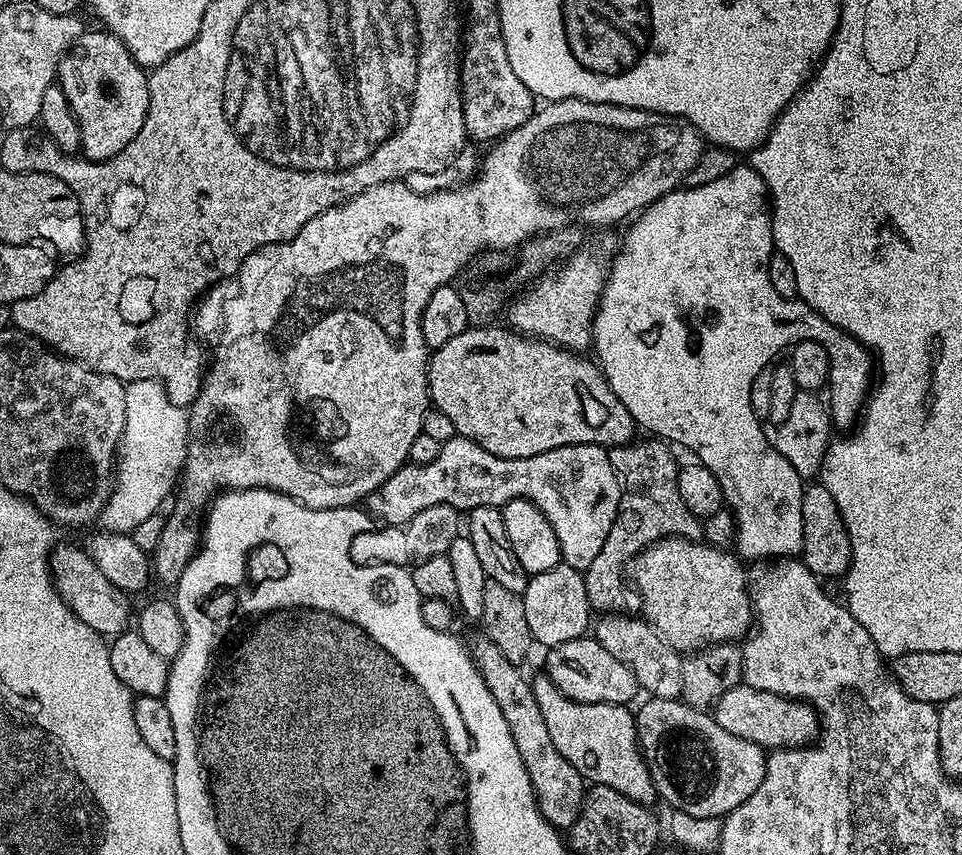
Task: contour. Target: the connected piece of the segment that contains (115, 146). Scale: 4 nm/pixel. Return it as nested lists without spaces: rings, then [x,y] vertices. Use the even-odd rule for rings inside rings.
[[[88,30],[79,36],[56,67],[56,80],[80,127],[80,147],[86,160],[114,158],[142,130],[148,113],[149,73],[113,32],[99,31]]]

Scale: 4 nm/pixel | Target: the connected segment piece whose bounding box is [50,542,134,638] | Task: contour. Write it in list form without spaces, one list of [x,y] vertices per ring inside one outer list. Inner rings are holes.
[[[57,543],[50,553],[50,571],[56,592],[68,604],[68,609],[86,626],[105,638],[115,638],[129,631],[134,608],[128,605],[129,593],[124,592],[114,582],[110,582],[93,564],[83,547],[74,548],[70,544]]]

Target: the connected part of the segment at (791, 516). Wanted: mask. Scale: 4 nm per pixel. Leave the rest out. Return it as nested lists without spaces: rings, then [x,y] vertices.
[[[735,166],[722,178],[709,182],[702,186],[687,188],[681,186],[676,191],[658,198],[653,204],[648,205],[631,221],[632,229],[625,234],[624,240],[619,245],[618,251],[613,255],[612,263],[606,273],[604,289],[600,295],[600,305],[596,308],[596,316],[592,319],[592,348],[596,352],[595,359],[600,365],[600,370],[608,380],[610,390],[618,394],[618,402],[630,410],[634,422],[645,433],[659,438],[669,445],[681,444],[693,452],[695,459],[704,464],[718,478],[718,482],[724,491],[724,499],[727,507],[736,519],[735,551],[745,561],[755,562],[767,560],[777,556],[799,557],[802,553],[802,498],[804,497],[805,481],[800,478],[797,470],[778,452],[770,436],[764,433],[765,425],[754,414],[754,406],[750,406],[750,386],[754,386],[754,378],[762,374],[764,368],[769,367],[777,359],[780,351],[790,350],[801,340],[813,340],[818,342],[826,350],[830,358],[830,374],[828,383],[832,402],[830,400],[831,423],[841,424],[844,430],[851,429],[859,421],[862,409],[868,399],[868,393],[874,384],[874,356],[863,344],[859,344],[854,337],[847,332],[836,328],[822,314],[805,304],[803,300],[784,300],[774,285],[770,283],[768,263],[774,251],[772,242],[772,214],[770,211],[770,197],[766,182],[750,166]]]

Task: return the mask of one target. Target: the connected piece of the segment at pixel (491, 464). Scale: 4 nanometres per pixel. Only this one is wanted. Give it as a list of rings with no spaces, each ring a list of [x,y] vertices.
[[[451,436],[438,450],[438,458],[425,464],[405,463],[382,486],[378,486],[368,495],[366,508],[377,521],[388,526],[399,526],[410,522],[414,514],[426,510],[430,506],[449,504],[457,510],[467,510],[478,506],[494,506],[503,509],[511,500],[521,498],[529,500],[542,514],[546,514],[546,522],[554,529],[560,547],[560,558],[571,568],[586,569],[598,550],[602,550],[602,542],[606,542],[606,534],[610,534],[610,526],[614,526],[614,518],[618,514],[620,501],[620,483],[616,477],[614,466],[610,466],[609,449],[599,444],[571,444],[558,446],[554,450],[546,450],[546,454],[534,454],[534,458],[498,458],[490,454],[490,450],[482,450],[478,442],[465,436]]]

